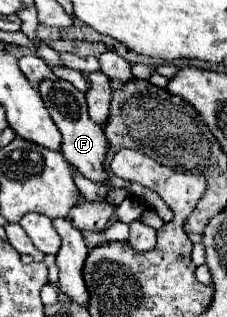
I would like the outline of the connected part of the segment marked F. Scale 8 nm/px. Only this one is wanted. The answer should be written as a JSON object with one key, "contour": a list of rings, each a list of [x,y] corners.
{"contour":[[[41,80],[39,82],[39,94],[55,122],[55,126],[59,128],[63,140],[61,140],[61,154],[65,156],[65,160],[69,164],[73,164],[77,170],[83,172],[83,176],[87,176],[89,180],[97,182],[97,184],[105,184],[105,170],[103,170],[103,160],[105,160],[105,152],[107,152],[107,140],[105,134],[101,130],[99,124],[95,124],[89,118],[87,112],[87,102],[85,102],[85,94],[79,92],[71,82],[67,80]]]}

